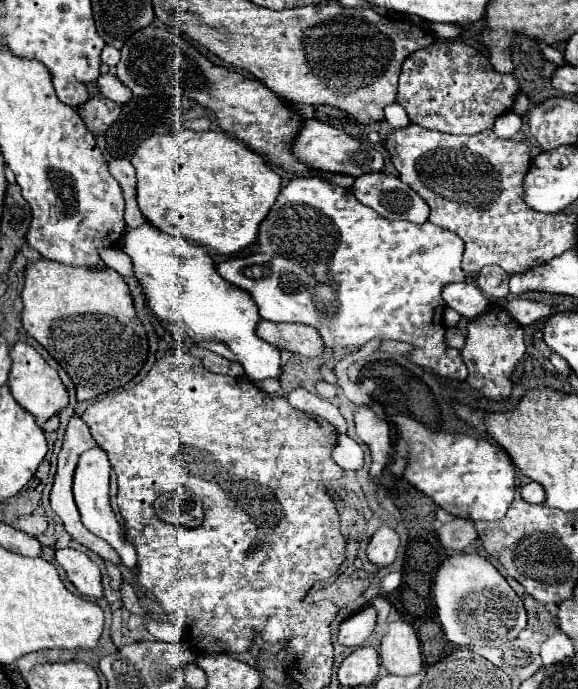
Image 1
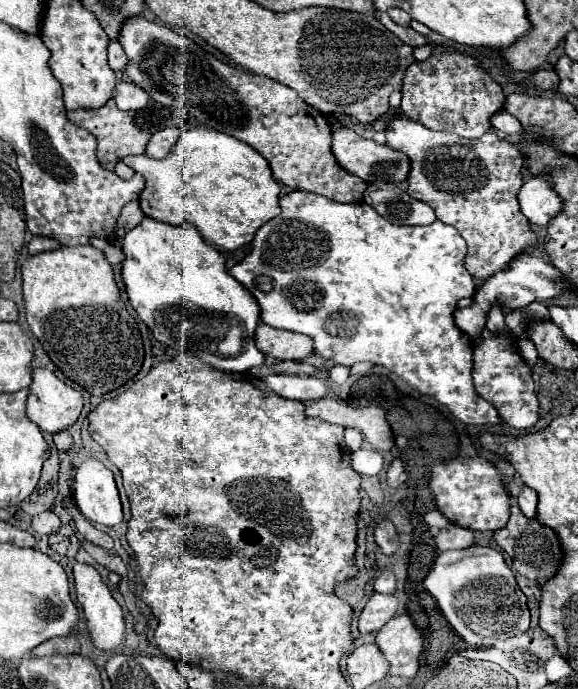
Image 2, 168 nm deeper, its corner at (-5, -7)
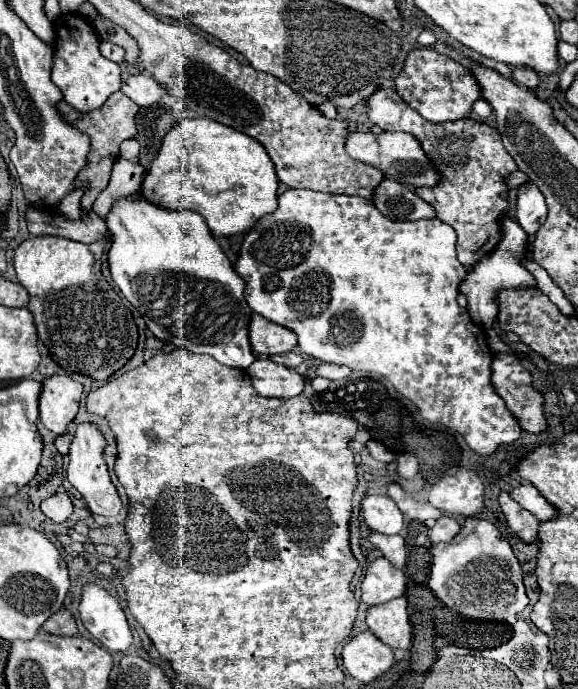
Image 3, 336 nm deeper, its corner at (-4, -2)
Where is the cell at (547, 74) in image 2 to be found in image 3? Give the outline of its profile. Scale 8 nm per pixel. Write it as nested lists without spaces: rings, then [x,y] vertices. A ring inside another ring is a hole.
[[[515,67],[515,69],[513,69],[513,79],[515,79],[519,85],[525,85],[525,87],[529,87],[529,89],[535,89],[537,83],[539,83],[537,71],[527,69],[527,67]]]

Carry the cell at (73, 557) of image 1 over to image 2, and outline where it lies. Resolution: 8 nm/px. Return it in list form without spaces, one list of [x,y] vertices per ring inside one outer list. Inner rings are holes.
[[[76,564],[74,566],[74,580],[76,580],[76,596],[78,596],[78,602],[82,604],[92,644],[96,648],[100,648],[100,650],[114,650],[114,648],[118,648],[124,642],[124,638],[126,638],[124,614],[122,614],[120,604],[112,598],[108,586],[102,582],[100,574],[96,572],[96,568],[92,568],[88,564]]]

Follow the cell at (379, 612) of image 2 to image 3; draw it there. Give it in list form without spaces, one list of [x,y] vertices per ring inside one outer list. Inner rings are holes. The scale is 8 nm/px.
[[[379,557],[369,565],[361,583],[361,601],[367,607],[383,605],[395,597],[401,597],[405,593],[405,583],[405,573],[395,569],[385,557]]]

